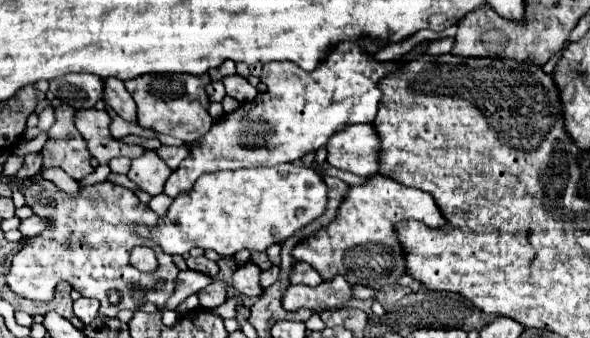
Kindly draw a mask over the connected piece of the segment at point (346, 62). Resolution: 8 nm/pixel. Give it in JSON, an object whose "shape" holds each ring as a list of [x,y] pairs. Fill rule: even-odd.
{"shape":[[[342,42],[342,46],[336,46],[326,62],[312,72],[294,66],[294,62],[268,62],[260,76],[266,84],[266,92],[260,92],[256,100],[242,104],[238,110],[226,114],[222,122],[214,124],[202,142],[190,148],[190,156],[170,174],[164,184],[164,194],[178,198],[178,194],[190,192],[202,174],[278,166],[300,160],[306,152],[324,146],[334,132],[356,122],[372,122],[382,98],[378,82],[390,76],[392,70],[400,70],[406,62],[422,56],[428,44],[430,42],[414,46],[414,50],[400,60],[380,62],[370,58],[358,42]]]}

